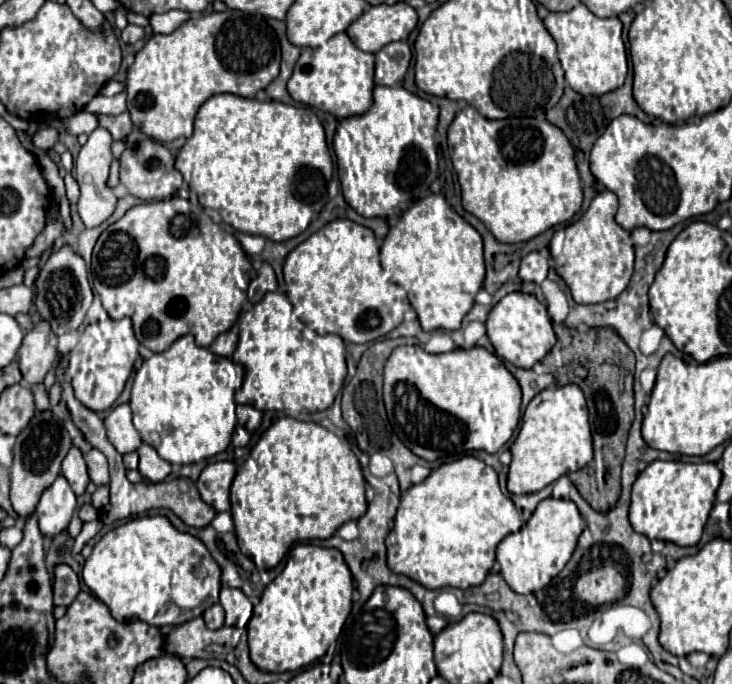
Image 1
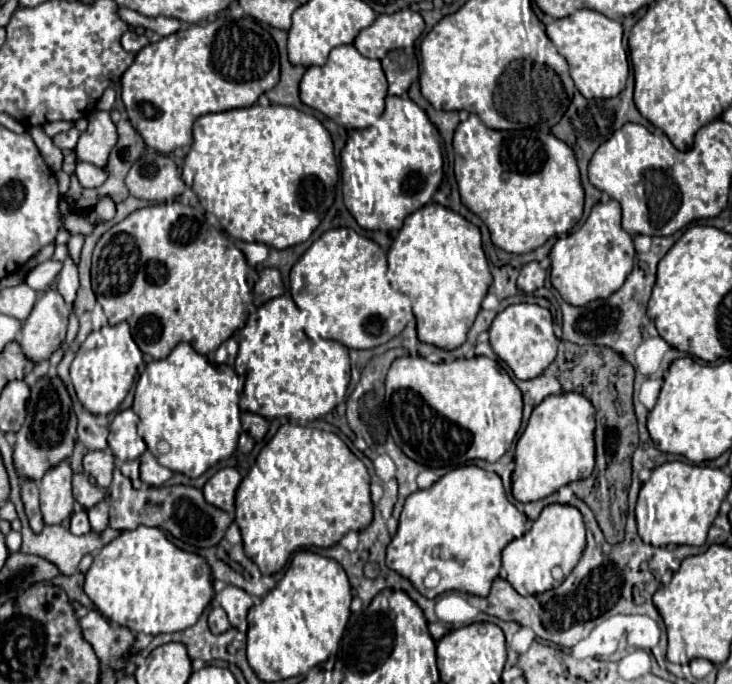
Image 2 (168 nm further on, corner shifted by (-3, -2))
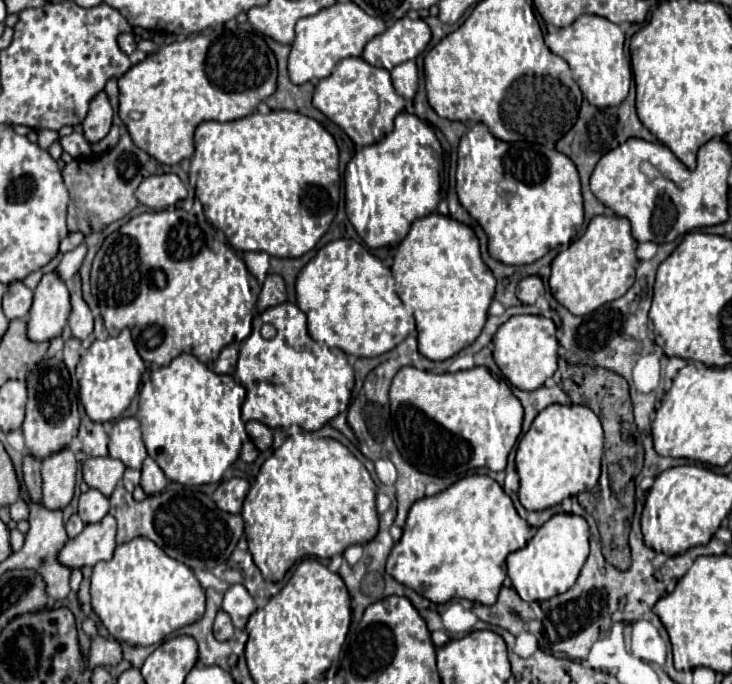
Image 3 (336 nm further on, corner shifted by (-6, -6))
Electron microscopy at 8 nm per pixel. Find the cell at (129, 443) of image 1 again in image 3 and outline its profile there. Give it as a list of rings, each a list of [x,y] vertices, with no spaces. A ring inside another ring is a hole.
[[[135,417],[119,419],[113,423],[113,431],[109,435],[109,455],[123,461],[125,467],[141,469],[147,449],[141,441],[139,421]]]

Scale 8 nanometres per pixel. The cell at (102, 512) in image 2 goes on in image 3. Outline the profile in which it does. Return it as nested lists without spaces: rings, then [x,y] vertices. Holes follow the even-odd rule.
[[[105,515],[103,521],[85,525],[85,529],[63,545],[57,561],[69,569],[81,569],[85,565],[93,567],[99,561],[109,561],[117,547],[115,543],[115,519]]]

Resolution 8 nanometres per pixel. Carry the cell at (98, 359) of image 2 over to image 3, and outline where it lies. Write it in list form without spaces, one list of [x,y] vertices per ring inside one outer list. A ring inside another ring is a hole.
[[[123,329],[117,337],[95,341],[89,349],[83,351],[77,367],[79,399],[85,407],[87,417],[97,423],[115,421],[129,407],[131,399],[137,395],[143,373],[145,373],[145,363],[135,349],[129,329]]]

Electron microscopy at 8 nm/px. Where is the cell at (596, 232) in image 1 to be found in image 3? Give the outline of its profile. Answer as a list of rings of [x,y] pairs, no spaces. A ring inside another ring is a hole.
[[[597,215],[587,225],[587,231],[561,251],[551,263],[549,287],[551,295],[571,313],[587,315],[605,303],[619,299],[635,281],[637,241],[631,235],[631,225],[625,217]]]

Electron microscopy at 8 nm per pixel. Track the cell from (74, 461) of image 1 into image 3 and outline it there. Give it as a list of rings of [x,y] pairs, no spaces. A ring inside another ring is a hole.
[[[89,489],[79,497],[79,517],[83,523],[99,523],[109,513],[109,499],[97,489]]]

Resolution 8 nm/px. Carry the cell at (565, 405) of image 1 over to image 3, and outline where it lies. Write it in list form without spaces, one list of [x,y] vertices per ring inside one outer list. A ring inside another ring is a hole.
[[[549,405],[545,407],[535,421],[531,423],[531,429],[523,435],[523,439],[517,445],[517,473],[521,479],[519,487],[519,501],[527,511],[543,511],[547,507],[559,505],[567,497],[575,497],[583,491],[589,491],[597,485],[599,469],[601,469],[601,455],[603,455],[603,429],[599,423],[599,417],[583,407],[583,405]]]

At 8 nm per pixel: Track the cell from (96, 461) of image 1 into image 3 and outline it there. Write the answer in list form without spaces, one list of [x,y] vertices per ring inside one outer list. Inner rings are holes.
[[[89,457],[83,461],[83,481],[101,491],[105,497],[113,493],[117,483],[121,481],[125,465],[113,457]]]

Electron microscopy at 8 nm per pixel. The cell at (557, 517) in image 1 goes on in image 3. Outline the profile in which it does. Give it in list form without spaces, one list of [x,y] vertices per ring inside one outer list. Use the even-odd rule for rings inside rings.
[[[557,513],[543,527],[537,529],[535,537],[523,549],[507,557],[507,575],[523,601],[527,603],[545,601],[573,587],[587,555],[589,555],[587,521],[573,513]]]

